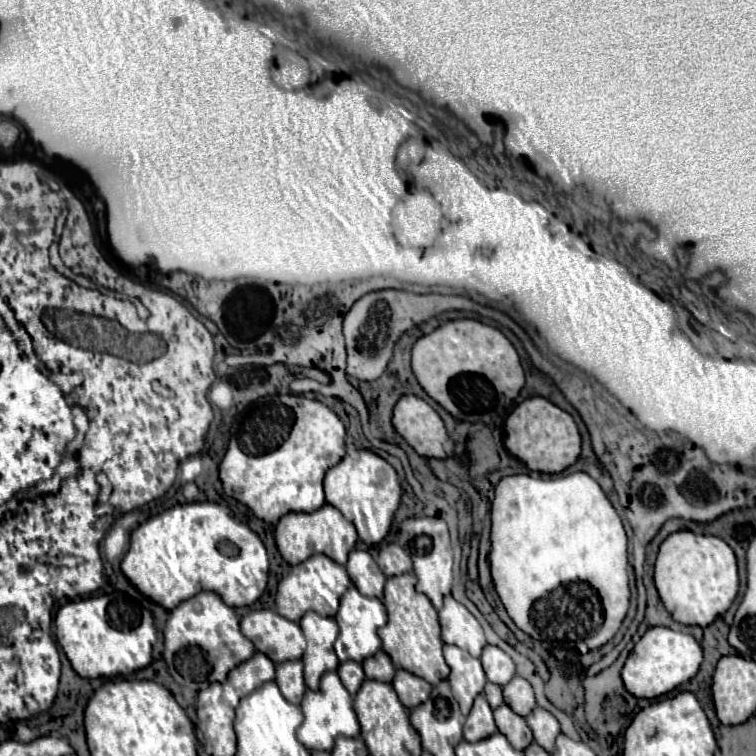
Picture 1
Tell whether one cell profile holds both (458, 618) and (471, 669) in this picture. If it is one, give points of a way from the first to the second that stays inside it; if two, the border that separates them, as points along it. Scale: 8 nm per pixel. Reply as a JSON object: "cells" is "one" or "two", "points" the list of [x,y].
{"cells":"two","points":[[443,643],[458,646],[458,648],[462,648],[462,650],[466,650],[466,652],[469,652],[474,658],[479,658]]}

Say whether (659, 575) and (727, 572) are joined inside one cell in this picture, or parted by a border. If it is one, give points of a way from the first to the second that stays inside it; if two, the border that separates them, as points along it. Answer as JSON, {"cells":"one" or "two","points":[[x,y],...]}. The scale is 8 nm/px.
{"cells":"one","points":[[696,576],[720,568]]}

